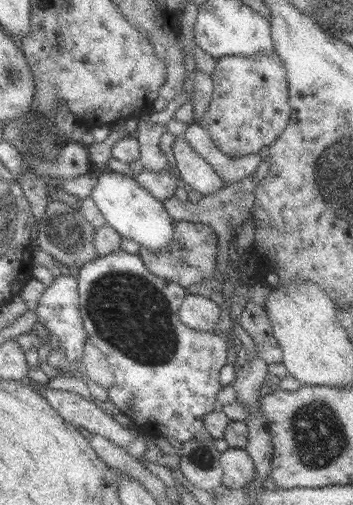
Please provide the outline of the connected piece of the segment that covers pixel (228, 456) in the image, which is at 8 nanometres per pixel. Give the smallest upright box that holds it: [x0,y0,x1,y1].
[220,448,255,489]

